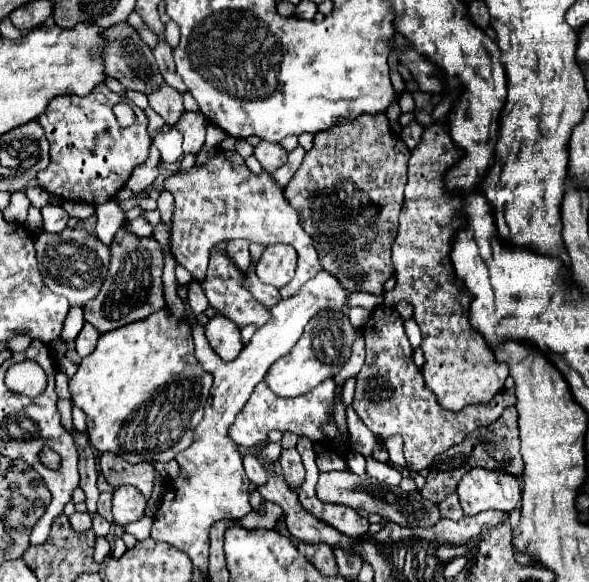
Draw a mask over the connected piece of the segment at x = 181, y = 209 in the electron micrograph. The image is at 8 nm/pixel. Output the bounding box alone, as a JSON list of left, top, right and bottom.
[164,150,322,298]

